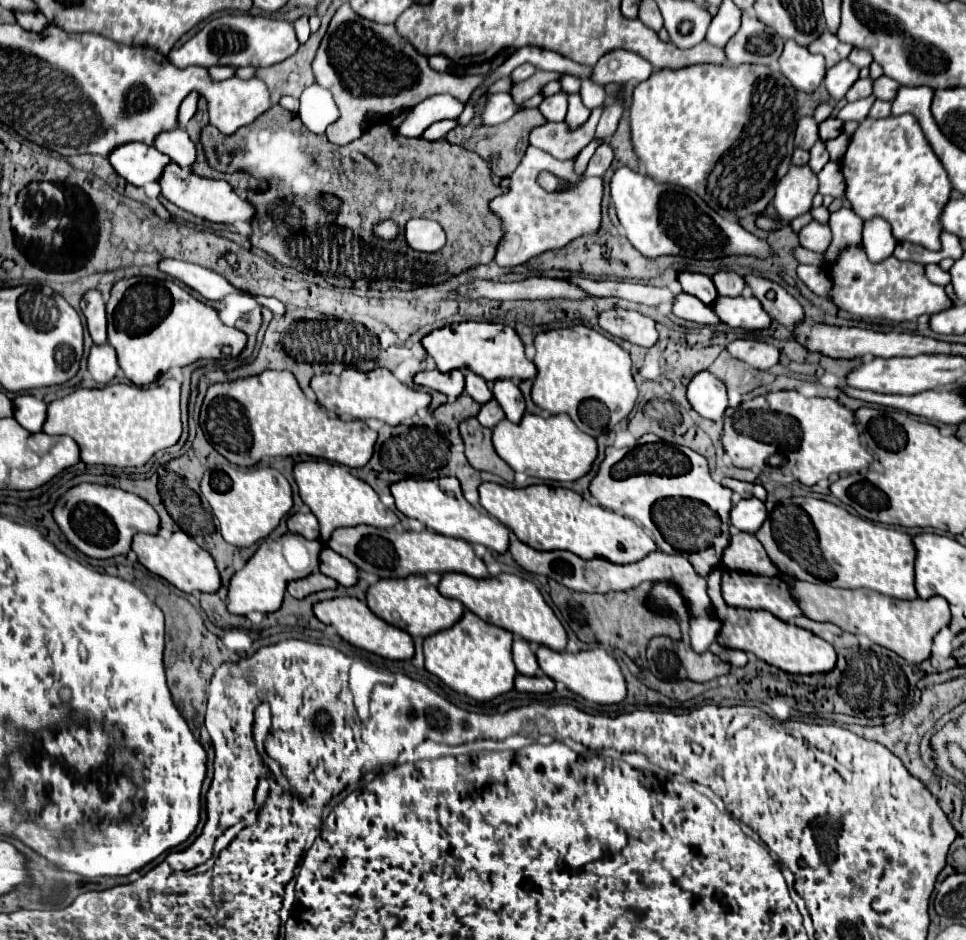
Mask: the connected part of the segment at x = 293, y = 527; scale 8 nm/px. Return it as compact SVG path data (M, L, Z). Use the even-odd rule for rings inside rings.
M292 514L288 518L288 530L294 532L294 534L300 534L304 536L306 540L316 540L320 536L318 532L318 520L314 514Z

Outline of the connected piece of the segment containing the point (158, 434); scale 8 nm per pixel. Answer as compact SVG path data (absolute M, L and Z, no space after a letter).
M166 380L164 386L140 388L132 384L110 384L106 388L76 390L48 406L46 434L66 434L80 446L82 462L118 468L144 466L158 450L180 440L180 382Z

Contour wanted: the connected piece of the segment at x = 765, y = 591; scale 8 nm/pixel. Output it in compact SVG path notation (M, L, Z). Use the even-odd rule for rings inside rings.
M724 570L724 574L722 574L722 598L726 600L728 606L750 608L750 610L768 610L784 622L794 622L798 616L802 616L800 606L792 598L790 584L780 576L768 578L768 576L756 576L756 574L736 572L736 570Z

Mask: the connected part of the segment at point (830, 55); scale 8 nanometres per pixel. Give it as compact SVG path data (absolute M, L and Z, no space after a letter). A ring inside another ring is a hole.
M824 30L822 36L820 36L816 42L812 42L812 44L808 46L808 50L810 50L812 54L822 54L822 56L826 58L826 66L832 68L832 66L838 64L840 60L848 58L852 46L840 42L838 36L834 36L832 32Z

